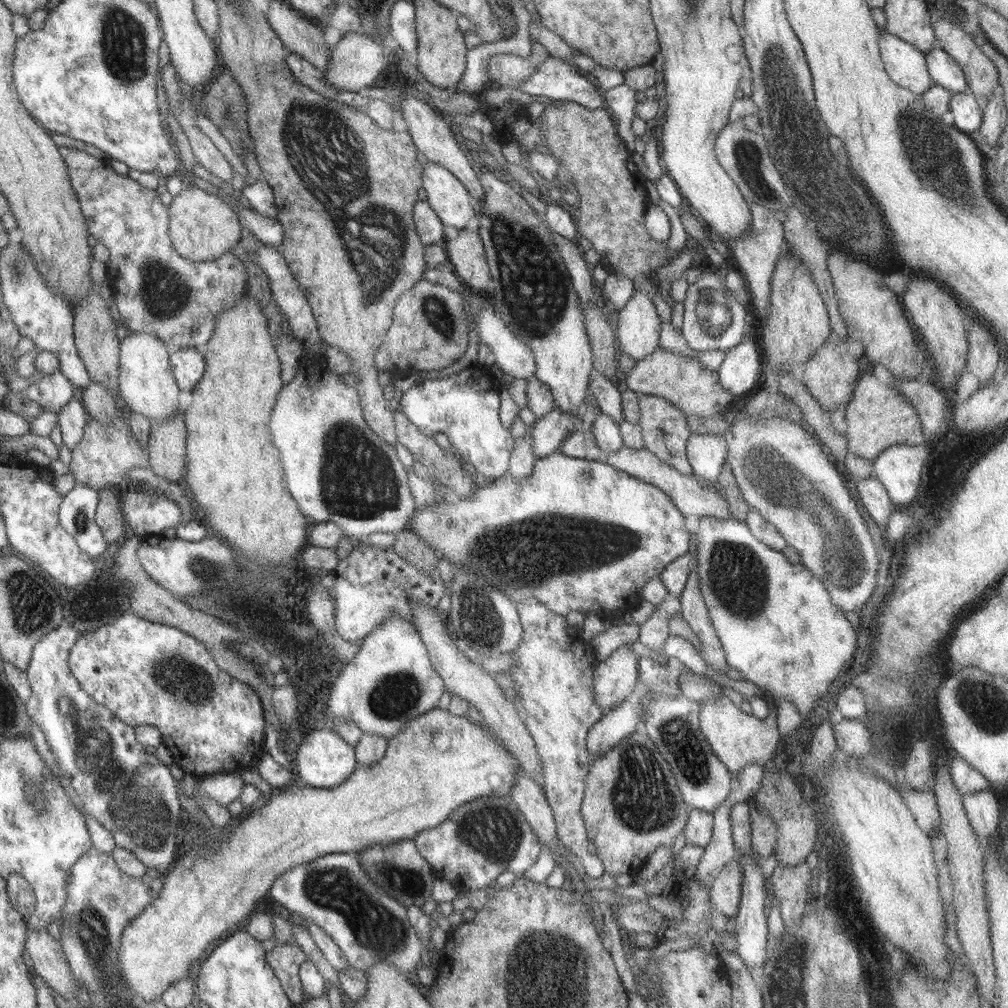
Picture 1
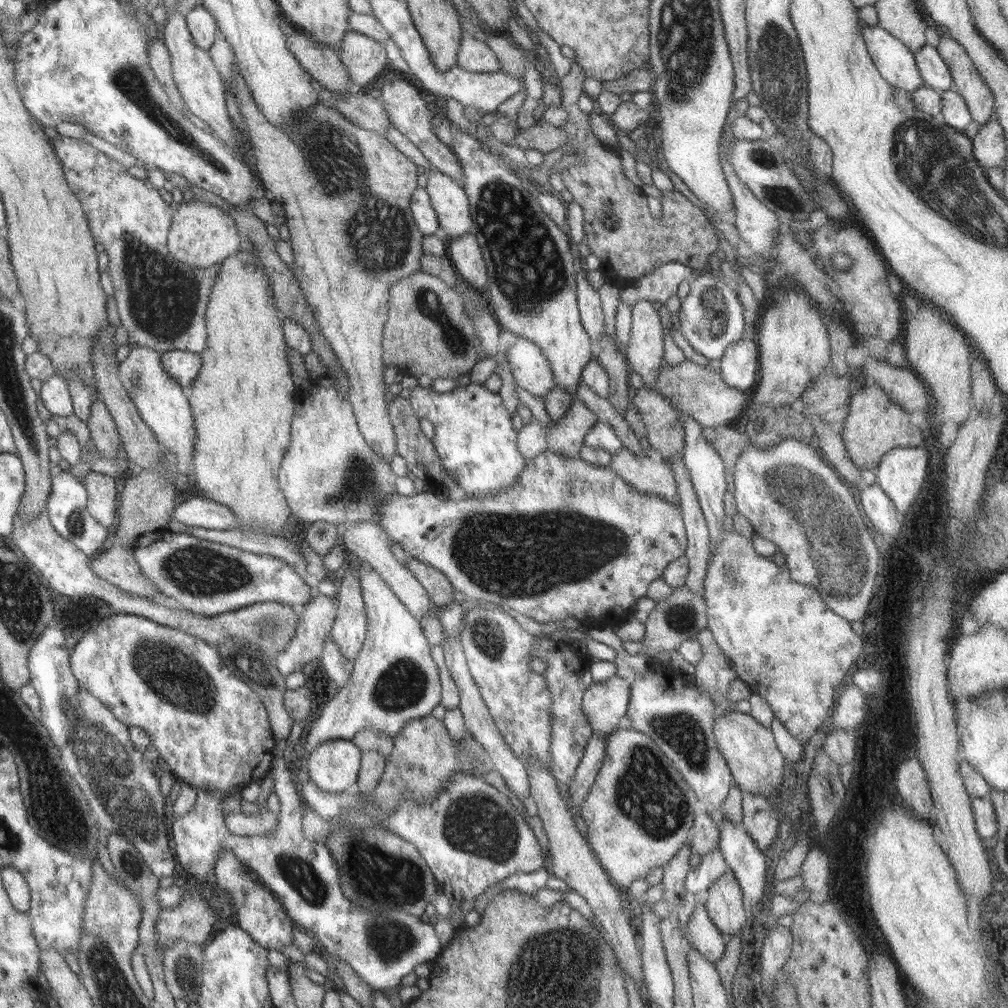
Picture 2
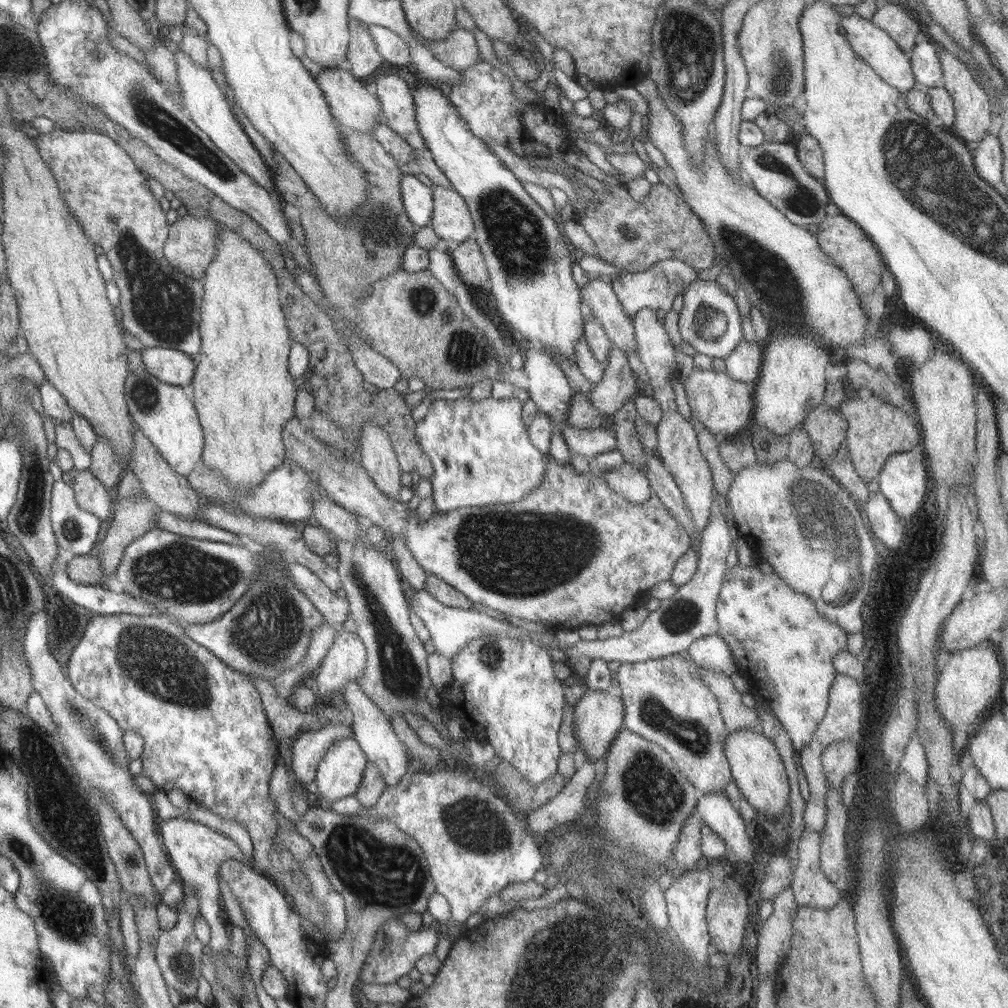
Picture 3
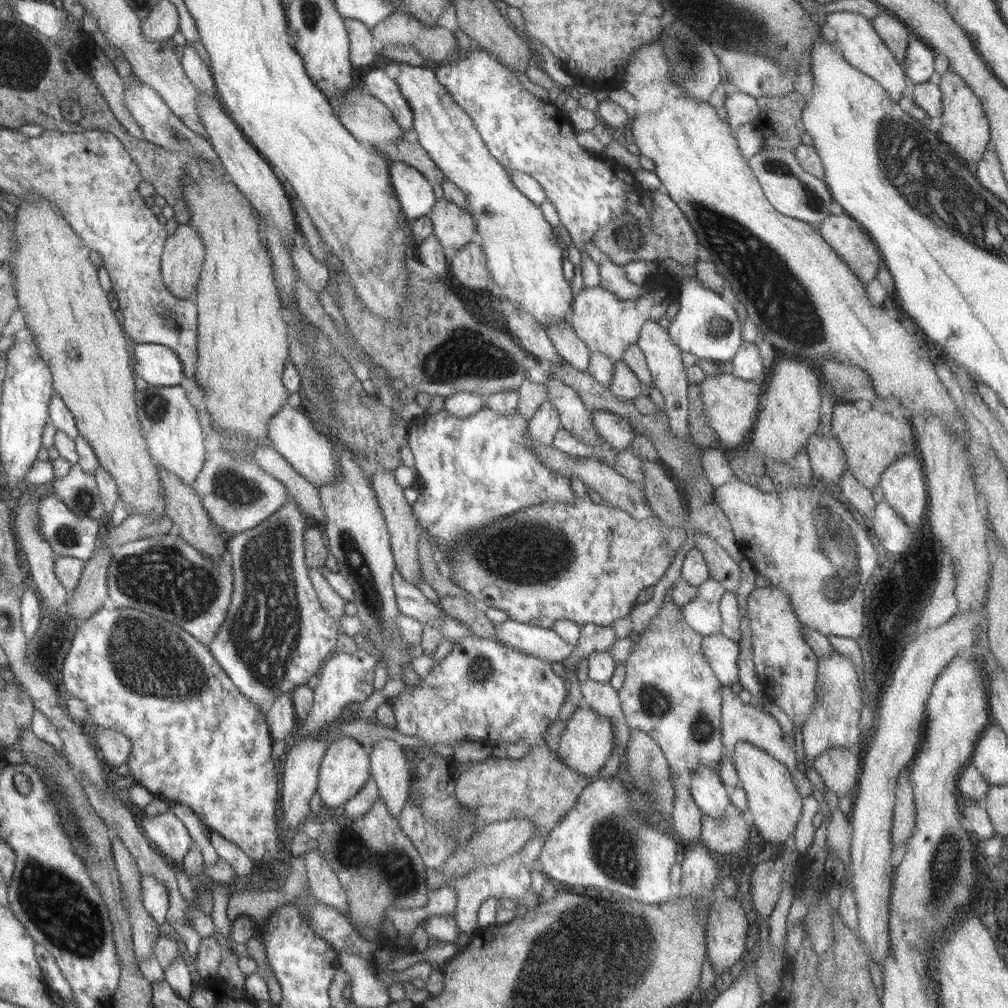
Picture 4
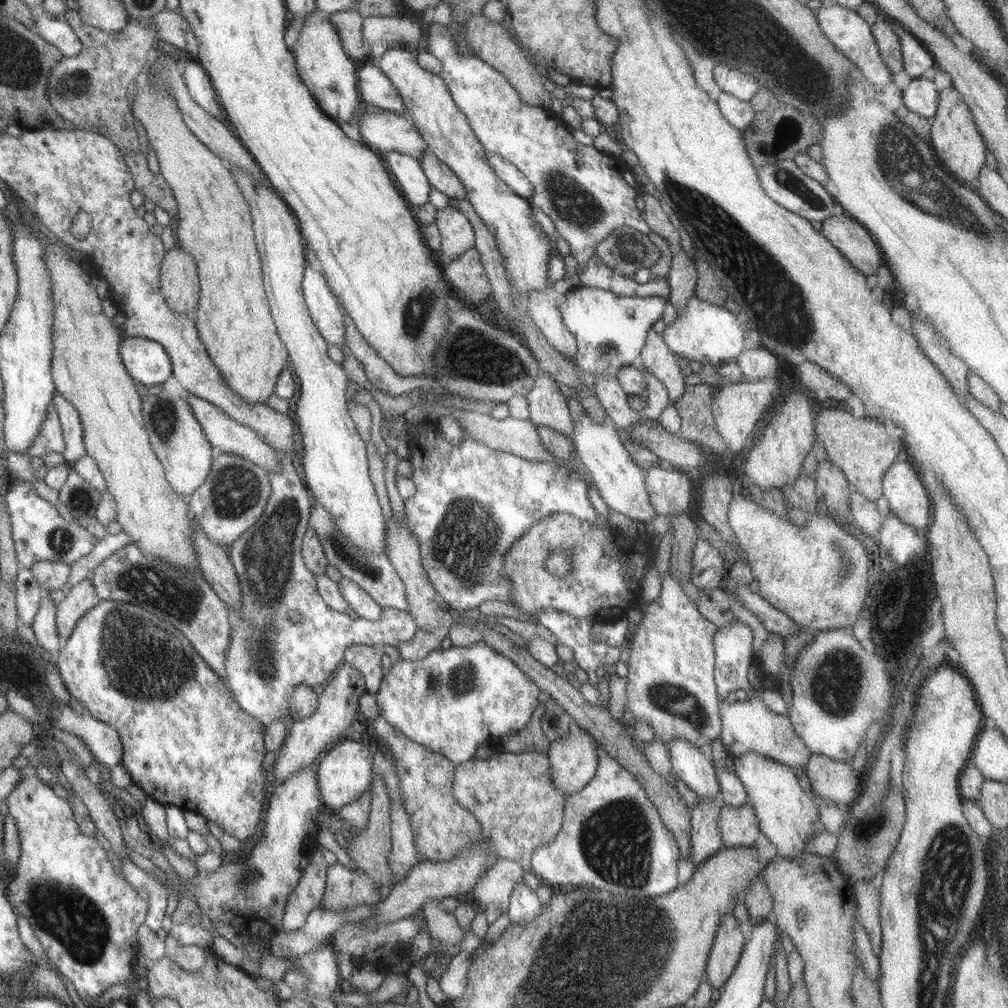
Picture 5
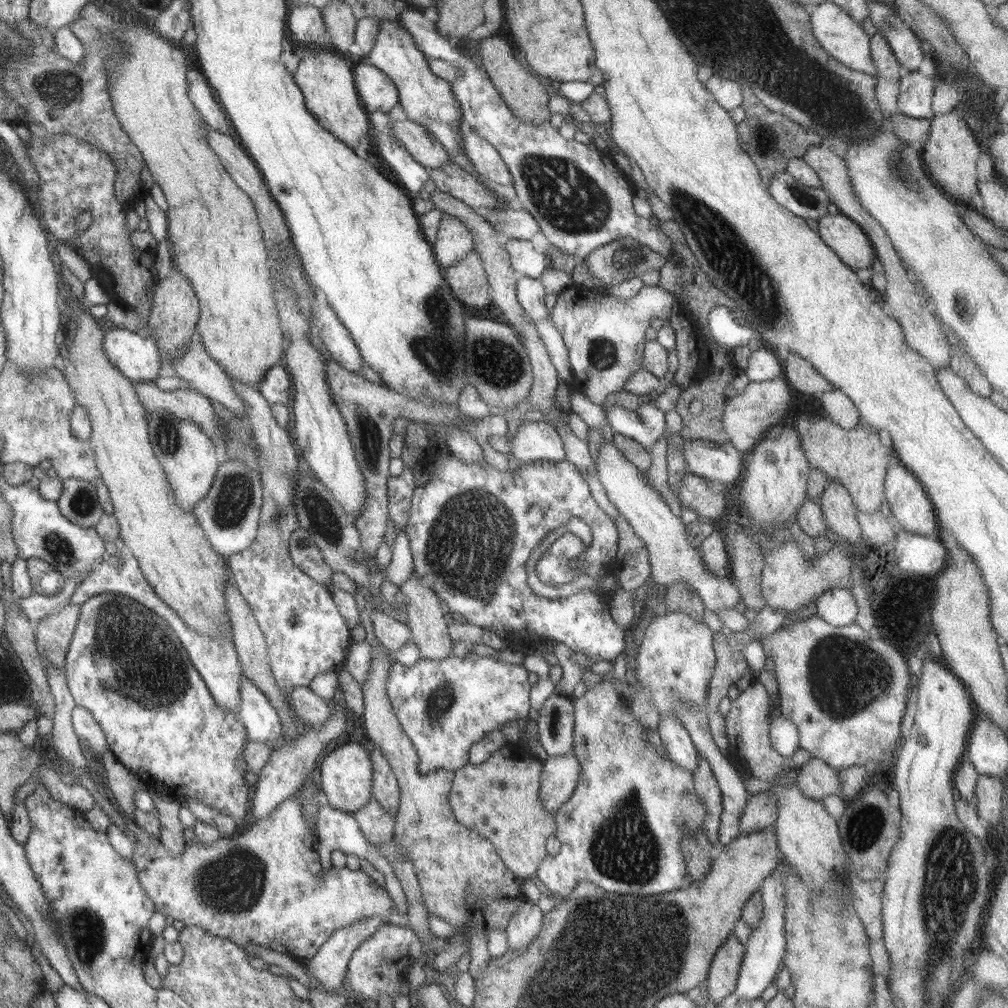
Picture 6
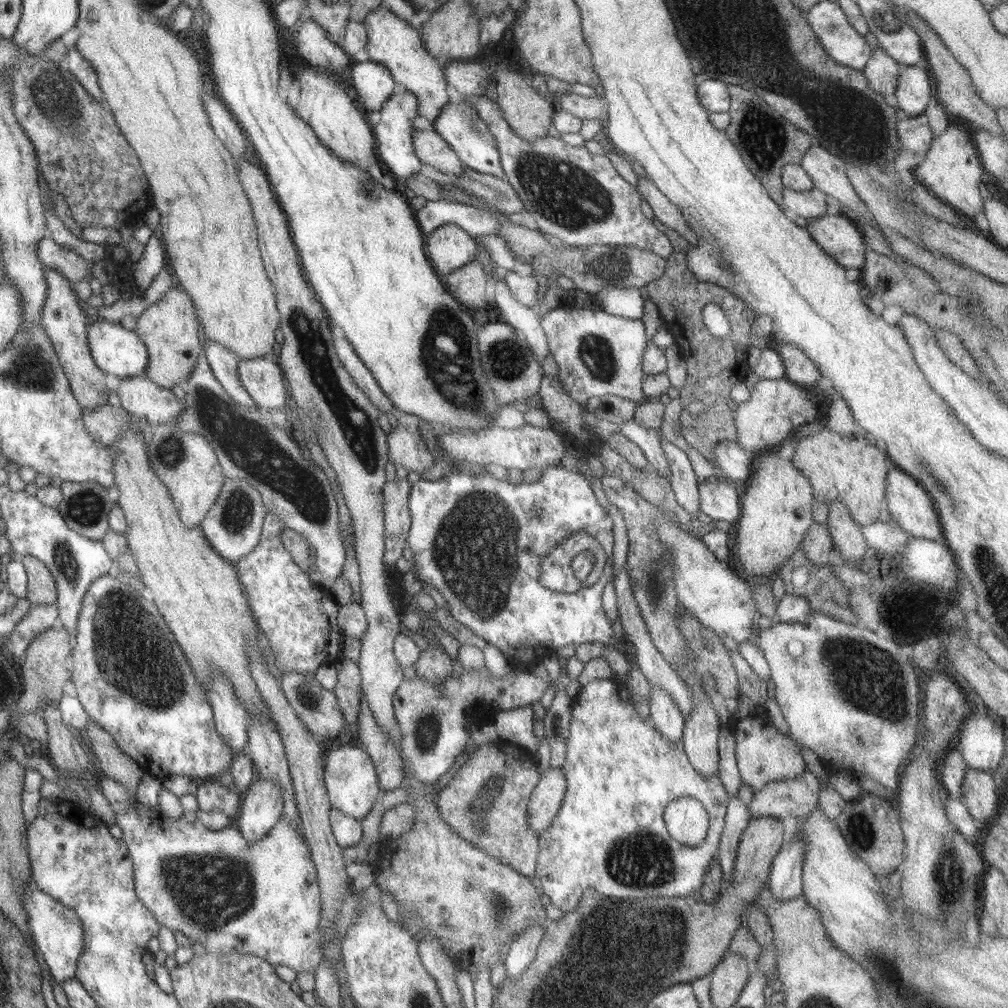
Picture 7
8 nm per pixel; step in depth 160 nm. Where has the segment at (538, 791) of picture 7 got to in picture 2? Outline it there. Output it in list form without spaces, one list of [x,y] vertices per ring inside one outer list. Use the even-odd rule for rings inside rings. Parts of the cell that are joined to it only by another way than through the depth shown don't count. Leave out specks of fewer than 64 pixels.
[[[616,674],[606,681],[593,683],[586,690],[583,696],[582,709],[584,710],[584,715],[588,717],[588,723],[590,723],[590,729],[592,729],[594,735],[608,736],[618,730],[620,718],[627,714],[630,687],[631,683],[626,682],[624,678]]]

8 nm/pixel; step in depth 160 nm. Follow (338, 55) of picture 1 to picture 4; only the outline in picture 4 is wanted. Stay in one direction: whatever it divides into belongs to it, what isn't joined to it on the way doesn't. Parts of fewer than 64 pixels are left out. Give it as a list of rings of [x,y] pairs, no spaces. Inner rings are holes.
[[[353,18],[344,19],[345,27],[351,35],[351,59],[356,68],[372,66],[376,62],[374,38],[368,30],[368,25]]]

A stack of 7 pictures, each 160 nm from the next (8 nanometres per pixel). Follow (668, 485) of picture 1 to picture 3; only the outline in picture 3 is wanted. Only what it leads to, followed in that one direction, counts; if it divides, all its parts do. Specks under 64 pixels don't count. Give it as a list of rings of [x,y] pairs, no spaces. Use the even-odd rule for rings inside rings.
[[[628,462],[616,470],[602,471],[601,477],[616,495],[634,504],[646,502],[652,496],[651,485],[645,471],[635,469]]]

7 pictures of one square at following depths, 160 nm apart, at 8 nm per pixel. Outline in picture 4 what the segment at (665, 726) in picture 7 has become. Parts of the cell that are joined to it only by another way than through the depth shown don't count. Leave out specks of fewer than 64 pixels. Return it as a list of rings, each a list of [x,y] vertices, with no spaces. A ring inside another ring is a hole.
[[[698,767],[690,772],[691,797],[702,811],[703,816],[724,818],[731,804],[729,789],[722,782],[717,770]]]

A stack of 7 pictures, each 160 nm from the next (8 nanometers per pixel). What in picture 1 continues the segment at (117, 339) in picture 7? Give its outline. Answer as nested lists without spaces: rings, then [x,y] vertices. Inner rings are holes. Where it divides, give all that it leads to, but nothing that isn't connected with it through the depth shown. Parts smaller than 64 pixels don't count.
[[[176,350],[171,356],[171,367],[179,387],[185,391],[192,391],[206,372],[206,358],[201,350]]]

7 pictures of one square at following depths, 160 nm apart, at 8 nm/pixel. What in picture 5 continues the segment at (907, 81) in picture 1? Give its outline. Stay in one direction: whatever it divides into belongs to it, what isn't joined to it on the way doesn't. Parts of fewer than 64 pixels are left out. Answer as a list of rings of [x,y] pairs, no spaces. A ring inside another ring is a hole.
[[[838,4],[822,5],[817,9],[818,10],[814,12],[825,37],[832,42],[846,58],[849,58],[857,66],[859,76],[868,79],[879,89],[889,85],[893,81],[893,75],[882,60],[874,35],[871,33],[871,26],[855,11],[850,11]]]

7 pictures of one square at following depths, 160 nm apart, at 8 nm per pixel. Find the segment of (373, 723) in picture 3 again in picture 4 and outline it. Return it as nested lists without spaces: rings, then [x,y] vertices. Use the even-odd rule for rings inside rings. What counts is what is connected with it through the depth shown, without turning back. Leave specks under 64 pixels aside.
[[[385,738],[370,745],[372,779],[376,781],[380,800],[398,818],[409,798],[412,772],[404,753],[404,746]]]

